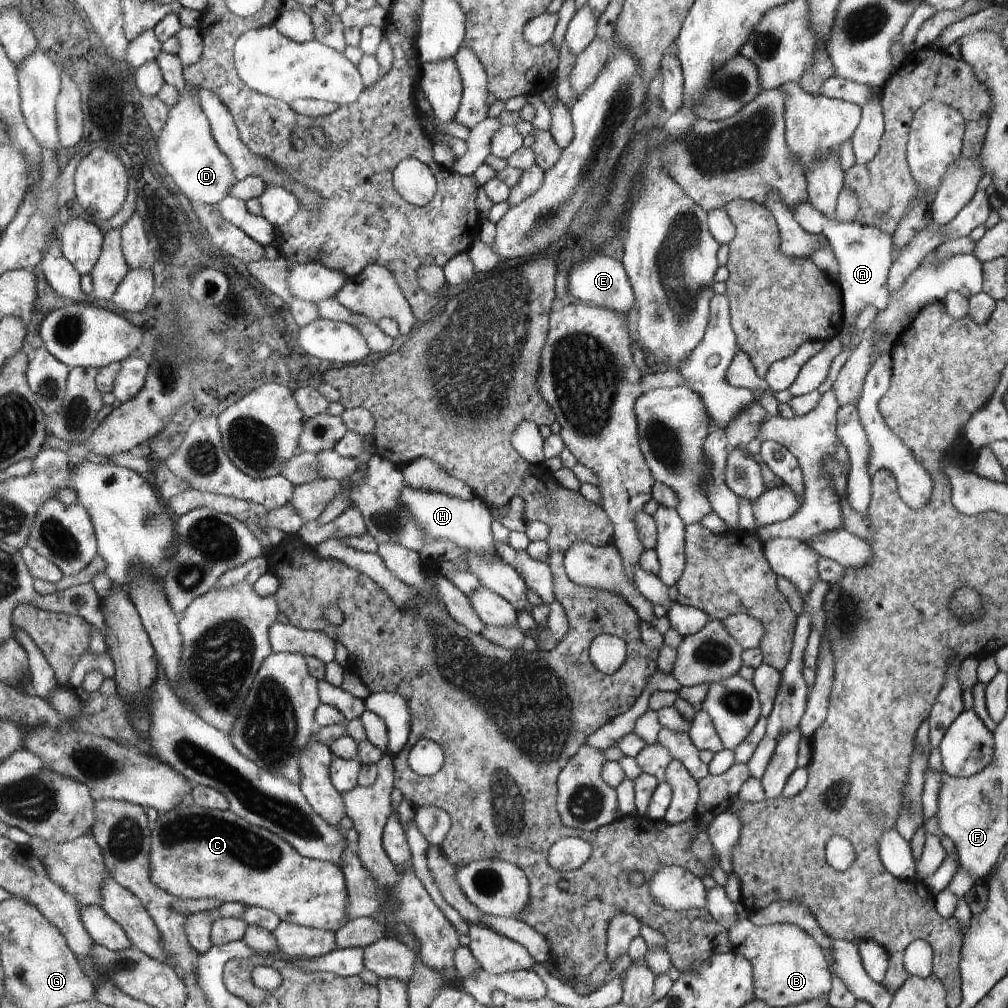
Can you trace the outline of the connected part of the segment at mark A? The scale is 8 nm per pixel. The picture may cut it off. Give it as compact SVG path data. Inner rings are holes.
M809 200L800 202L794 208L796 222L810 234L824 234L833 248L838 264L838 287L841 289L843 324L854 324L864 306L874 306L876 310L884 310L890 302L888 294L888 272L892 266L894 249L892 236L882 232L880 228L866 227L861 224L844 224L834 222L822 216Z

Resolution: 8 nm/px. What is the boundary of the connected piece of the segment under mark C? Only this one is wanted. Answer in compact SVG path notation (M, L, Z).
M192 803L178 805L151 823L150 878L176 898L218 898L223 904L265 908L281 921L316 930L336 932L350 920L346 914L348 894L342 869L334 863L306 858L277 834L250 824L232 811L206 810Z

